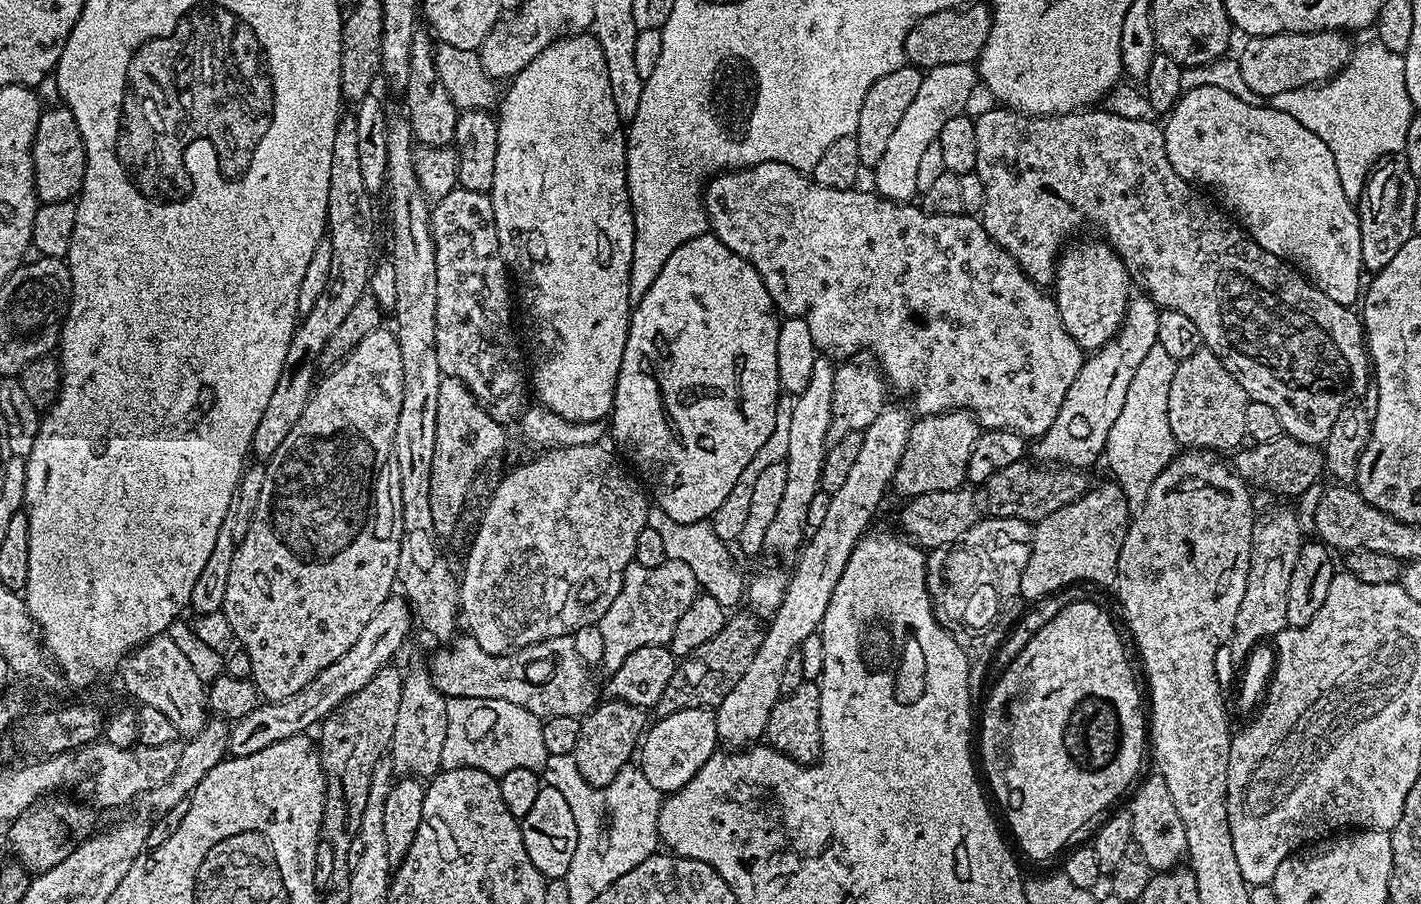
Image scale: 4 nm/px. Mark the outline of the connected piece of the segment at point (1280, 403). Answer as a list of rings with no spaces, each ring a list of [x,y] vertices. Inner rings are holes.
[[[993,106],[988,112],[982,114],[981,116],[975,117],[976,122],[976,137],[978,138],[978,162],[976,163],[976,173],[978,178],[982,178],[982,186],[986,186],[986,202],[984,203],[984,210],[982,213],[982,223],[986,234],[990,234],[990,238],[993,242],[998,245],[1002,250],[1006,250],[1006,254],[1010,254],[1010,258],[1014,258],[1014,262],[1018,264],[1025,274],[1032,279],[1033,283],[1039,286],[1048,286],[1053,283],[1056,274],[1056,262],[1057,259],[1065,247],[1067,238],[1071,232],[1076,232],[1079,230],[1083,224],[1093,224],[1096,228],[1101,228],[1104,233],[1102,233],[1103,239],[1110,245],[1114,251],[1121,258],[1124,259],[1124,265],[1128,271],[1131,283],[1136,284],[1141,293],[1147,296],[1148,299],[1153,300],[1156,303],[1157,309],[1169,308],[1170,310],[1178,310],[1181,314],[1186,314],[1186,318],[1190,318],[1190,322],[1194,322],[1194,326],[1198,326],[1198,334],[1200,335],[1203,347],[1209,348],[1212,353],[1218,358],[1218,362],[1222,362],[1222,366],[1226,366],[1226,370],[1230,370],[1230,374],[1234,374],[1234,378],[1238,378],[1238,386],[1242,386],[1242,390],[1246,390],[1249,400],[1257,400],[1258,402],[1263,402],[1266,406],[1272,407],[1274,409],[1274,414],[1278,414],[1278,422],[1282,422],[1282,430],[1284,435],[1292,436],[1297,439],[1298,442],[1311,444],[1315,446],[1323,446],[1328,443],[1328,435],[1330,430],[1334,430],[1334,422],[1338,419],[1338,414],[1342,409],[1349,407],[1350,401],[1348,400],[1352,396],[1352,392],[1356,396],[1360,396],[1364,391],[1369,391],[1370,388],[1370,357],[1368,354],[1368,349],[1366,347],[1366,333],[1364,331],[1364,325],[1362,323],[1361,317],[1356,316],[1352,313],[1353,309],[1346,304],[1339,304],[1334,302],[1334,298],[1326,298],[1326,294],[1322,294],[1322,290],[1313,288],[1311,283],[1301,273],[1297,272],[1291,264],[1279,260],[1274,254],[1270,254],[1266,250],[1262,250],[1262,246],[1258,246],[1258,242],[1254,242],[1251,236],[1248,235],[1245,229],[1241,228],[1239,224],[1236,223],[1235,219],[1229,218],[1215,203],[1211,204],[1206,197],[1203,196],[1203,191],[1197,190],[1189,181],[1183,180],[1179,174],[1174,170],[1174,166],[1170,166],[1170,158],[1166,154],[1166,142],[1164,141],[1164,129],[1159,123],[1152,123],[1150,121],[1140,121],[1134,118],[1122,118],[1114,112],[1109,112],[1107,110],[1101,110],[1101,112],[1092,112],[1096,110],[1081,110],[1078,112],[1066,112],[1063,114],[1057,114],[1055,116],[1026,116],[1022,112],[1014,112],[1010,108],[1003,106]]]

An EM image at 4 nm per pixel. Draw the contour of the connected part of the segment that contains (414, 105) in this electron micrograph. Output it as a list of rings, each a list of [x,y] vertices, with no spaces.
[[[416,31],[414,42],[410,42],[410,78],[406,78],[402,99],[408,107],[406,115],[415,143],[425,148],[447,148],[456,138],[458,110],[454,102],[450,102],[450,94],[446,94],[446,86],[442,86],[442,81],[438,78],[438,70],[434,70],[435,53],[433,37],[427,31]]]

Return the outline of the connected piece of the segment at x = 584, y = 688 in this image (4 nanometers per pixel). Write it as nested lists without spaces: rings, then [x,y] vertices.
[[[460,634],[447,646],[440,646],[440,649],[433,654],[432,661],[426,664],[426,671],[438,691],[449,698],[498,698],[506,702],[514,702],[514,706],[522,706],[522,710],[530,710],[530,714],[541,718],[550,716],[583,718],[598,703],[598,697],[596,697],[596,692],[598,696],[598,684],[596,688],[587,666],[584,665],[583,658],[576,653],[572,642],[574,642],[572,636],[559,636],[553,640],[543,640],[499,656],[482,650],[482,646],[478,646],[478,642],[472,636]]]

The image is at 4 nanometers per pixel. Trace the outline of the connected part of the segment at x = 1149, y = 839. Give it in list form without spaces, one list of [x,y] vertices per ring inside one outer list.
[[[1158,774],[1151,775],[1148,777],[1145,775],[1135,785],[1131,793],[1132,801],[1126,804],[1126,811],[1130,814],[1132,843],[1142,854],[1142,858],[1146,858],[1153,873],[1157,873],[1177,867],[1188,851],[1188,843],[1186,842],[1186,826],[1182,826],[1182,818],[1178,818],[1174,798],[1170,798],[1170,789],[1166,786],[1166,778]]]

